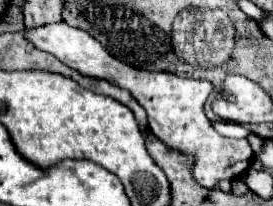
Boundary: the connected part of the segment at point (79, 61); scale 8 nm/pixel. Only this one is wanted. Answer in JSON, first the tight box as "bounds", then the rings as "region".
{"bounds":[27,22,253,188],"region":[[[65,22],[59,24],[47,24],[41,28],[35,28],[27,32],[27,38],[43,52],[53,54],[57,60],[61,60],[65,66],[77,70],[83,76],[101,78],[115,86],[121,86],[131,92],[131,96],[147,110],[149,116],[149,128],[151,132],[163,140],[173,150],[183,150],[193,156],[197,156],[197,164],[193,168],[193,176],[199,180],[205,188],[217,188],[221,180],[233,180],[239,178],[253,158],[253,150],[249,146],[249,140],[233,140],[221,136],[211,120],[203,112],[203,104],[213,92],[213,84],[207,80],[193,80],[193,78],[179,78],[171,72],[147,72],[133,68],[125,62],[119,62],[113,58],[93,36],[87,32],[73,28]]]}

